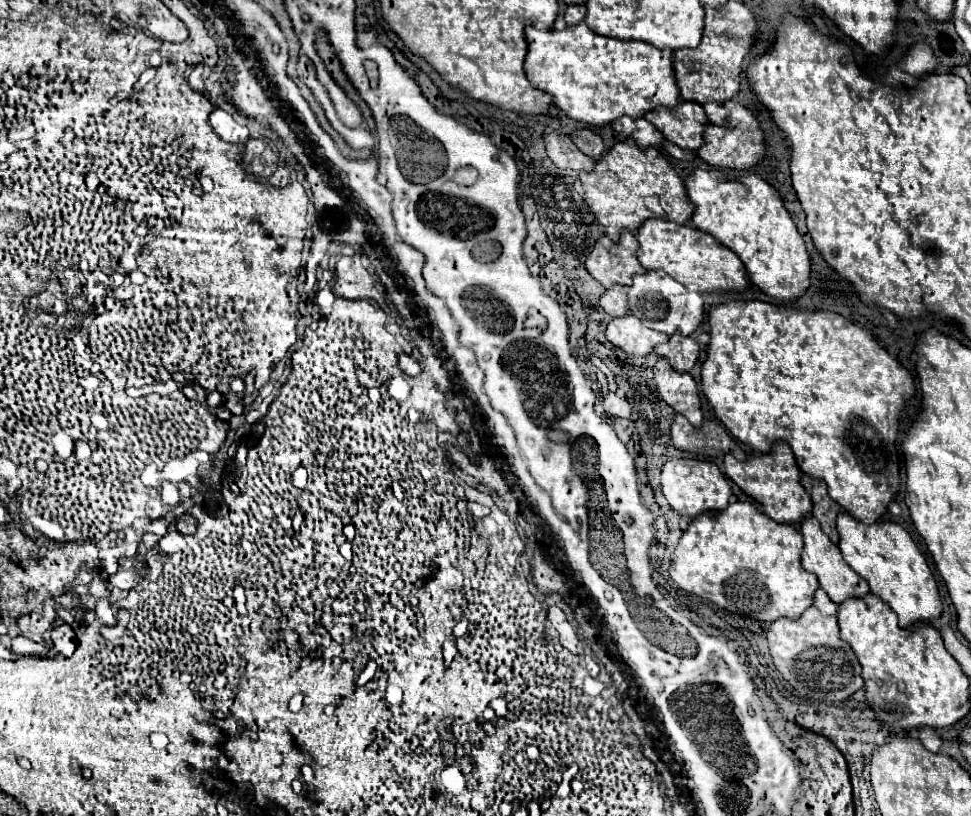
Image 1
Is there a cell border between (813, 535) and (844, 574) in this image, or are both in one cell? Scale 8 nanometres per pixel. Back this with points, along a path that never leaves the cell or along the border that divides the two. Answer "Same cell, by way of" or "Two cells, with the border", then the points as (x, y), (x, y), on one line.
Same cell, by way of (814, 535)

